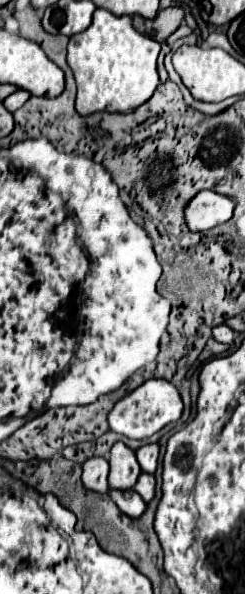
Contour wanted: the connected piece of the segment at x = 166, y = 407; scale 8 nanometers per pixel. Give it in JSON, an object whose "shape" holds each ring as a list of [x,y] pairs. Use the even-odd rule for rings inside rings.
{"shape":[[[149,379],[141,387],[125,395],[125,399],[117,401],[117,407],[113,407],[113,411],[109,413],[109,429],[129,439],[147,439],[165,425],[179,421],[183,409],[183,399],[173,383],[165,379]]]}

